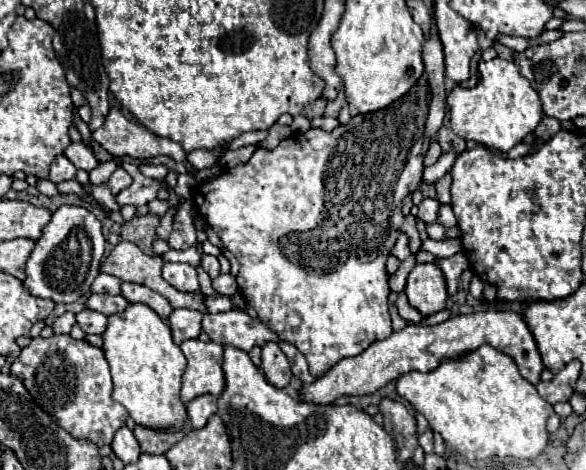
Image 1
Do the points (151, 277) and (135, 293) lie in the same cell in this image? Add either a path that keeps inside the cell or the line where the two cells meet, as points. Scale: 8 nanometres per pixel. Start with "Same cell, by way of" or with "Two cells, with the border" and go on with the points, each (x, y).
Two cells, with the border (121, 282), (129, 281), (149, 287), (152, 291), (156, 291), (156, 293), (165, 297), (173, 310)

